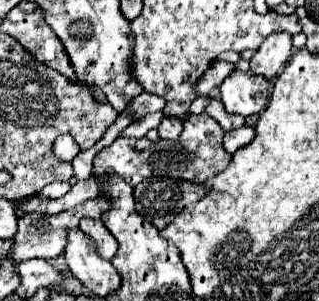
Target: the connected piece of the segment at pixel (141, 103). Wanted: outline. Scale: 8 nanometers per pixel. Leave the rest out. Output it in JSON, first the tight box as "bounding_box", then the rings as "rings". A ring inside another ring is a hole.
{"bounding_box":[125,93,165,121],"rings":[[[141,93],[139,97],[135,97],[135,99],[127,105],[125,115],[133,117],[133,121],[139,121],[139,119],[143,119],[143,117],[149,115],[149,113],[157,113],[157,111],[161,111],[163,107],[165,107],[163,97],[159,97],[159,95],[151,95],[151,93]]]}

